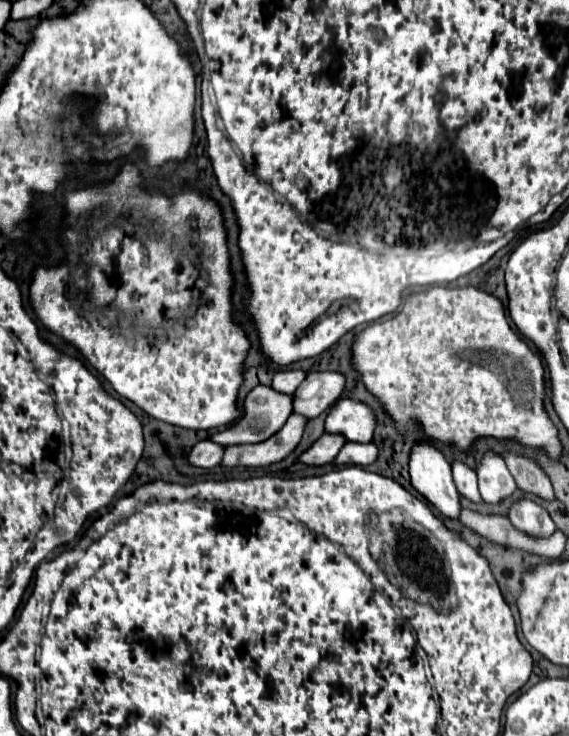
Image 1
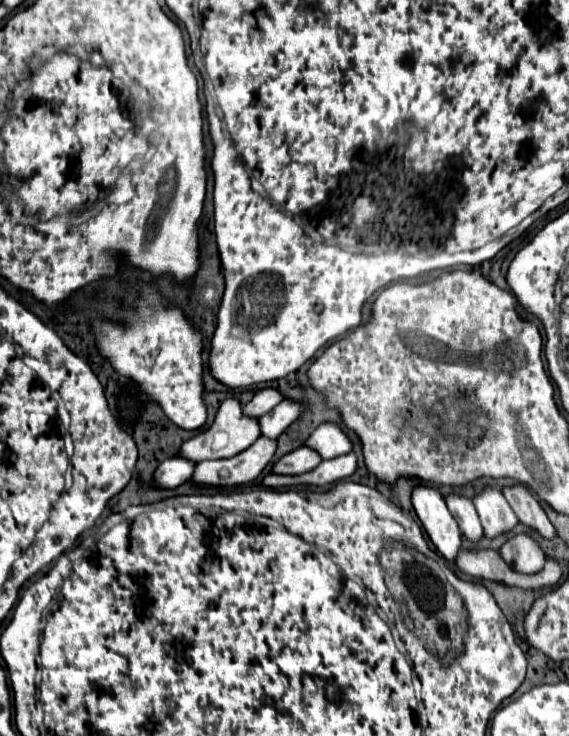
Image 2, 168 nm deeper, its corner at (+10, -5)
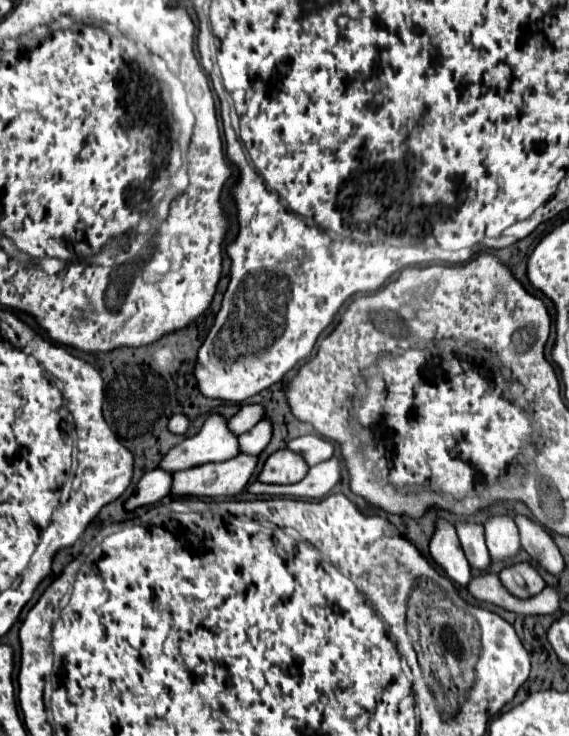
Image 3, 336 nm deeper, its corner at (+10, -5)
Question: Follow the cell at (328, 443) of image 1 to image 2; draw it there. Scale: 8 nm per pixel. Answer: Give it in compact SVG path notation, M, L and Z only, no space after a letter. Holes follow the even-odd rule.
M302 446L302 448L296 448L288 454L284 454L274 466L272 466L272 472L274 474L304 474L308 470L314 470L320 462L320 454L316 454L312 448L308 446Z

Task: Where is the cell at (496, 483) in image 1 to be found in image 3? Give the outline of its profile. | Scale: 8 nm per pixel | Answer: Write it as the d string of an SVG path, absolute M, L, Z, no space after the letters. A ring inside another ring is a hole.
M490 516L484 524L486 528L486 546L492 560L506 560L514 556L520 548L518 528L510 516Z

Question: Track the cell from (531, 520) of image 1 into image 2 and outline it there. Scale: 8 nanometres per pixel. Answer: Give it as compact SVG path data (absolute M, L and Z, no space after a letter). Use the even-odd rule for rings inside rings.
M526 534L508 540L502 546L500 556L508 562L508 566L512 566L520 574L536 574L544 568L546 562L540 546Z

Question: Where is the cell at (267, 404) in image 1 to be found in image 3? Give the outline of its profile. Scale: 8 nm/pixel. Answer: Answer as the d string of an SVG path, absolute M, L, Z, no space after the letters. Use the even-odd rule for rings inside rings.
M212 414L192 438L186 438L174 446L160 462L164 470L186 470L208 462L224 462L238 456L238 436L228 428L228 420L222 414Z

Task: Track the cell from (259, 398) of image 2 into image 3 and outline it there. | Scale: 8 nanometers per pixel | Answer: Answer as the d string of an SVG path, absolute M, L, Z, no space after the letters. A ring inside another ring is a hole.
M244 404L234 418L228 420L234 434L244 434L264 418L264 408L260 404Z

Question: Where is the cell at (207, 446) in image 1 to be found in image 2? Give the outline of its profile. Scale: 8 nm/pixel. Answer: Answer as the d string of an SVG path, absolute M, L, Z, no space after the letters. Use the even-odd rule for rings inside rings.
M168 458L164 460L156 472L154 472L154 488L162 488L162 490L174 490L178 488L180 484L184 484L192 472L194 472L194 462L186 460L186 458Z

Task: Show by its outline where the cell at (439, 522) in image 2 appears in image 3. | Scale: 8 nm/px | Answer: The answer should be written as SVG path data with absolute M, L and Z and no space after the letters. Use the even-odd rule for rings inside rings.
M438 518L436 526L434 526L434 534L430 540L430 554L434 558L434 562L438 566L444 568L446 576L458 584L458 586L466 586L470 580L470 564L462 552L462 546L458 542L456 530L454 526L444 520Z

